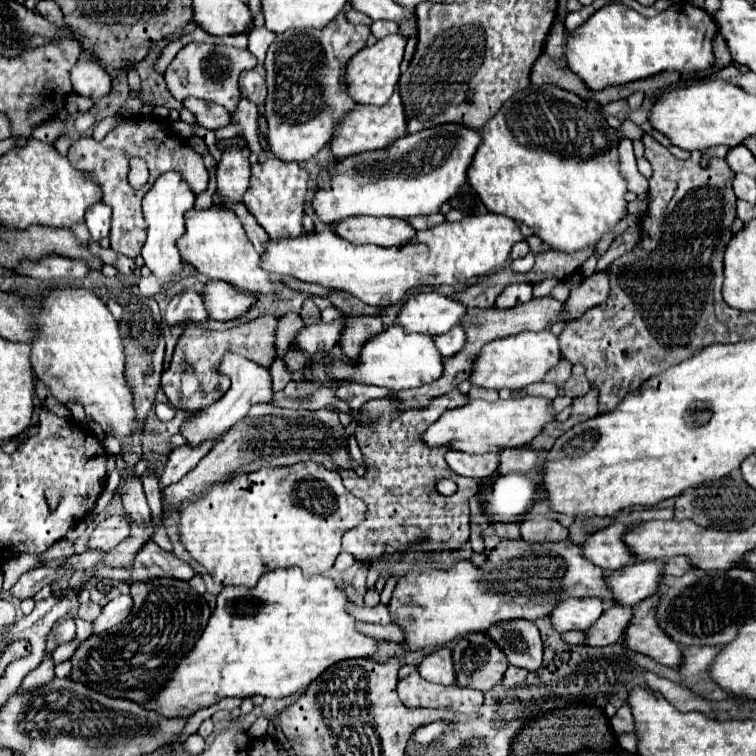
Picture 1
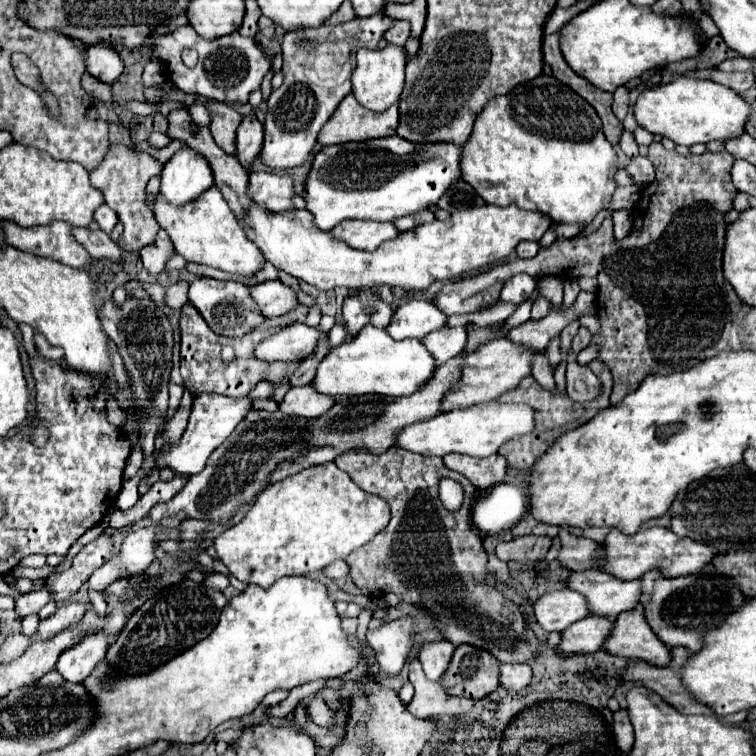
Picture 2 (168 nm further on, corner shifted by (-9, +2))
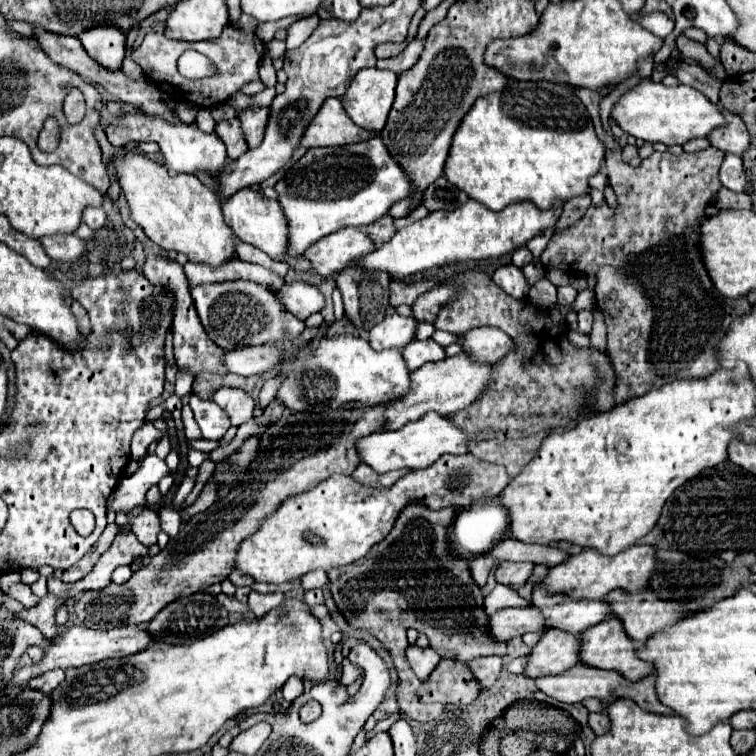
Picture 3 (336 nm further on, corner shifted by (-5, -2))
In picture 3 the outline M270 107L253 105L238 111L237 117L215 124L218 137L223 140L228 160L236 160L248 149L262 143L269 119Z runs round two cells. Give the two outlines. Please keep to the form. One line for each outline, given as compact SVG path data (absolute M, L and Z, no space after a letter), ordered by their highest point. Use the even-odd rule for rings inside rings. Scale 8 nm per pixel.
M257 105L237 112L249 149L256 148L262 143L268 124L269 112L270 107Z
M238 117L216 123L215 131L226 146L228 160L236 160L249 149Z

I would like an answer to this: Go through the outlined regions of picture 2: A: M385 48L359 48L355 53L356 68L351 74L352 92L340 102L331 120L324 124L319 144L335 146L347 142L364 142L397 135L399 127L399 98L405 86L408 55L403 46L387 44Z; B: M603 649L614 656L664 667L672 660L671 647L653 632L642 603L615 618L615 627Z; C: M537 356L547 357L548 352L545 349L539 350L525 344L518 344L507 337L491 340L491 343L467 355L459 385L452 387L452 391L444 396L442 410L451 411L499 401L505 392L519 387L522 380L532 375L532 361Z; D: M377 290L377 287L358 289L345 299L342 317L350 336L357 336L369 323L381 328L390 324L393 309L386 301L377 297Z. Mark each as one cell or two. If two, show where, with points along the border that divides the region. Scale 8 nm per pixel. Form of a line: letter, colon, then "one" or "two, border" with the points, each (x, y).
A: two, border (350, 93), (363, 107), (370, 108), (373, 111), (383, 111), (395, 101), (398, 101)
B: one
C: one
D: one

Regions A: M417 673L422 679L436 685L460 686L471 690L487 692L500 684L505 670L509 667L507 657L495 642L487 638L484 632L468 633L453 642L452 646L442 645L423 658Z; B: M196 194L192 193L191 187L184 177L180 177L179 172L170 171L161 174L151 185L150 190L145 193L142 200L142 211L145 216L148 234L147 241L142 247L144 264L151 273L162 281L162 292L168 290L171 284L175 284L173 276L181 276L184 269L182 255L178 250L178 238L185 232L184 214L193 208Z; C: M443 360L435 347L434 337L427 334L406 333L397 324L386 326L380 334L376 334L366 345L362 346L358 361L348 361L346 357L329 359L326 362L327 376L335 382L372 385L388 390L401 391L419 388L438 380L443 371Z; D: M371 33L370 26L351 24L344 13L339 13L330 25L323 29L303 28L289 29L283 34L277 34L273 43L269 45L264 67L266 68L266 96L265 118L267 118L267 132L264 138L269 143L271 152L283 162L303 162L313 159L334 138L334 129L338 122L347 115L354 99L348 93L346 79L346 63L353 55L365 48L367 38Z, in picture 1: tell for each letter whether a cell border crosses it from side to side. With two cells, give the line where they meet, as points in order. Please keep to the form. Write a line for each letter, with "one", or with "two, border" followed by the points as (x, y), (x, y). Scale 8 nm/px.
A: two, border (451, 646), (451, 659), (456, 684)
B: one
C: one
D: one

